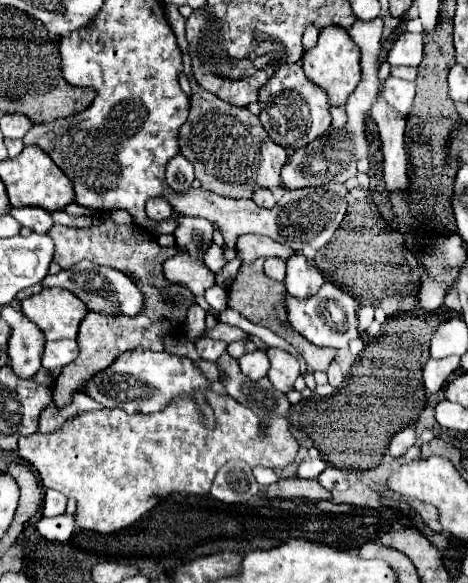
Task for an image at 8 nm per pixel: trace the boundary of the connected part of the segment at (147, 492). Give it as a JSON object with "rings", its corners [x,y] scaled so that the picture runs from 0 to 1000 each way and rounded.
{"rings":[[[440,669],[440,690],[457,707],[457,734],[436,731],[436,714],[406,679],[385,679],[368,686],[355,703],[329,710],[274,710],[261,700],[239,703],[205,703],[205,707],[171,707],[145,717],[128,738],[107,744],[64,744],[43,751],[38,782],[73,799],[85,813],[85,823],[98,837],[128,840],[141,854],[162,854],[162,902],[175,909],[201,909],[214,916],[252,913],[278,899],[286,899],[299,885],[308,885],[342,854],[359,847],[444,847],[462,810],[487,789],[521,789],[538,803],[607,803],[628,792],[632,775],[641,768],[637,755],[624,748],[615,720],[588,712],[556,717],[534,700],[517,696],[487,676],[462,676],[457,669]]]}

